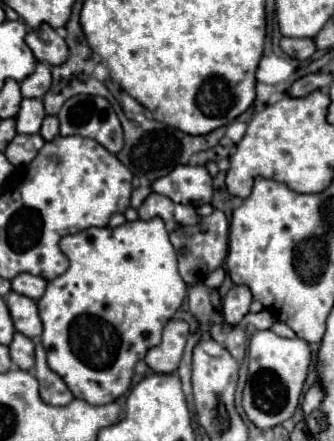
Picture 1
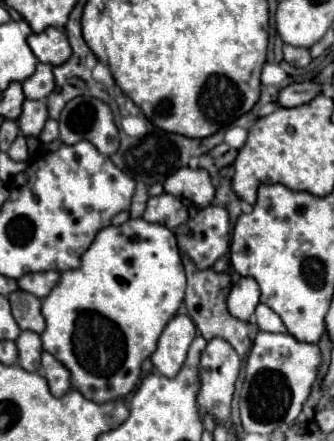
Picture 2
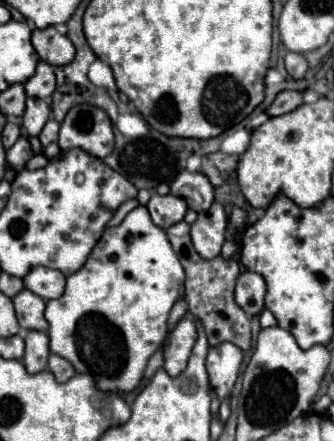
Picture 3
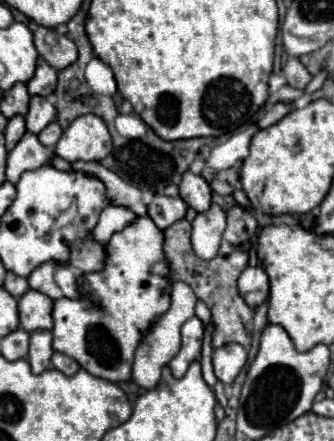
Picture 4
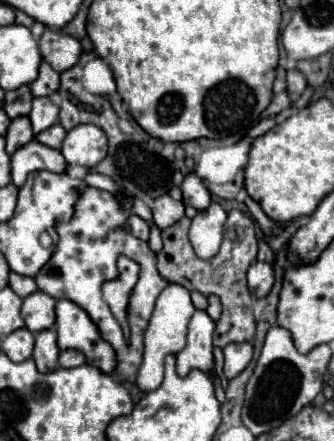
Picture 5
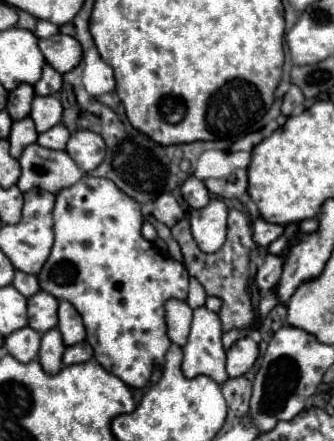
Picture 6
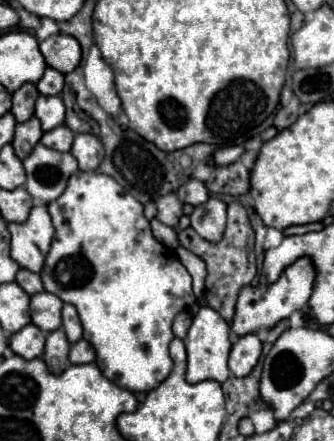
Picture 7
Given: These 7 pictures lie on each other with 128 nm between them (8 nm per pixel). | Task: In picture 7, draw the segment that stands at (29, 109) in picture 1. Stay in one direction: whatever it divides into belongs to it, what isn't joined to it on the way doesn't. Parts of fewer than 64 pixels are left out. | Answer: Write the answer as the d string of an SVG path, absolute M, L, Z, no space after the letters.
M38 96L36 100L36 116L42 122L42 130L52 130L64 124L64 102L60 96Z

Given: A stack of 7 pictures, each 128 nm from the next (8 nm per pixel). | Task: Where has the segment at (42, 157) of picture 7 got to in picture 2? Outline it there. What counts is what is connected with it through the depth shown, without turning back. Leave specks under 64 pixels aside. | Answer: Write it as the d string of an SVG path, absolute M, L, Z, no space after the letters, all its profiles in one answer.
M20 134L20 136L14 140L14 144L10 146L8 156L10 156L12 160L16 160L16 162L28 160L28 146L26 146L26 138L24 138L22 134Z

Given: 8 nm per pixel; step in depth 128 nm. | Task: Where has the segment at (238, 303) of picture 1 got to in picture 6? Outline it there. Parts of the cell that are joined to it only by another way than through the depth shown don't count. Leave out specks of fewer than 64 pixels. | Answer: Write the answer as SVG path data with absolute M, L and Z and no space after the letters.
M266 254L264 264L258 268L258 274L256 274L256 284L258 284L258 288L260 288L262 294L270 292L276 286L278 276L282 272L282 264L284 264L284 256Z

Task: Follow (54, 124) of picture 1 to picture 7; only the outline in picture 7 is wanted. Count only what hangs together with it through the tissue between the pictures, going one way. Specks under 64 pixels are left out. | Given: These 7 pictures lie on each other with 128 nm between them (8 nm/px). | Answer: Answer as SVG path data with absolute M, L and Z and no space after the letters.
M58 126L54 130L48 130L44 132L42 136L42 144L48 146L48 148L54 148L58 152L70 152L70 146L72 146L72 140L74 140L74 132L66 126Z

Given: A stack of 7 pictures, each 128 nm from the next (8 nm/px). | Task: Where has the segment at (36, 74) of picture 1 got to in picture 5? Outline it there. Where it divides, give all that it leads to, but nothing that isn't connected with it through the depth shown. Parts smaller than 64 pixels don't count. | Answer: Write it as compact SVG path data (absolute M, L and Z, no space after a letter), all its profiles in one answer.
M42 62L38 78L30 84L32 94L34 96L50 96L52 92L58 90L58 86L60 86L60 74L56 70L52 70L50 64Z

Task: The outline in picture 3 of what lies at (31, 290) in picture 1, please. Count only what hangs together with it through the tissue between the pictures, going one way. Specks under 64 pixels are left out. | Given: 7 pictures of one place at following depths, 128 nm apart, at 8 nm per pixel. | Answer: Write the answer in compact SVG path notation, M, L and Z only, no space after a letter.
M32 268L32 272L28 272L28 276L24 276L24 286L28 290L32 290L34 294L38 294L44 300L52 300L52 298L60 298L64 294L64 286L66 286L66 278L60 270L52 270L52 268Z

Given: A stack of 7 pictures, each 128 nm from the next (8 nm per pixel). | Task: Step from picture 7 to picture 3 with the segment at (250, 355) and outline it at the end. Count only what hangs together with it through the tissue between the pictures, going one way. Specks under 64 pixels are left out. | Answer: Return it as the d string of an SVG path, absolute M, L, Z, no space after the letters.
M222 342L208 350L206 370L214 388L214 396L218 396L220 400L232 392L242 366L242 358L242 350L232 342Z

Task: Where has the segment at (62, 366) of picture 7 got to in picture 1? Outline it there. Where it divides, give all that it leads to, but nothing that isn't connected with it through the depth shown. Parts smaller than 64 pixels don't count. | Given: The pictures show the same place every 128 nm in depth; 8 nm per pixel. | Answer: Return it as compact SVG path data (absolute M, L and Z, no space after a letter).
M16 332L12 344L10 344L10 356L12 362L20 368L20 370L32 370L34 368L34 346L36 342L20 332Z

